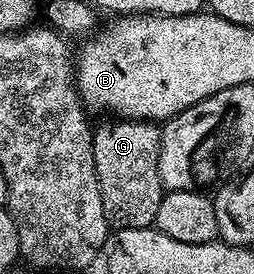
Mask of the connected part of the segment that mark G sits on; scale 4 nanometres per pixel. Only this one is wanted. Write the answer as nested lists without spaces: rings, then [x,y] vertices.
[[[123,118],[105,120],[101,127],[93,130],[93,155],[95,172],[99,180],[99,192],[103,200],[103,212],[110,227],[118,230],[127,228],[150,229],[156,223],[163,187],[159,176],[159,148],[161,147],[161,126],[149,120]]]

